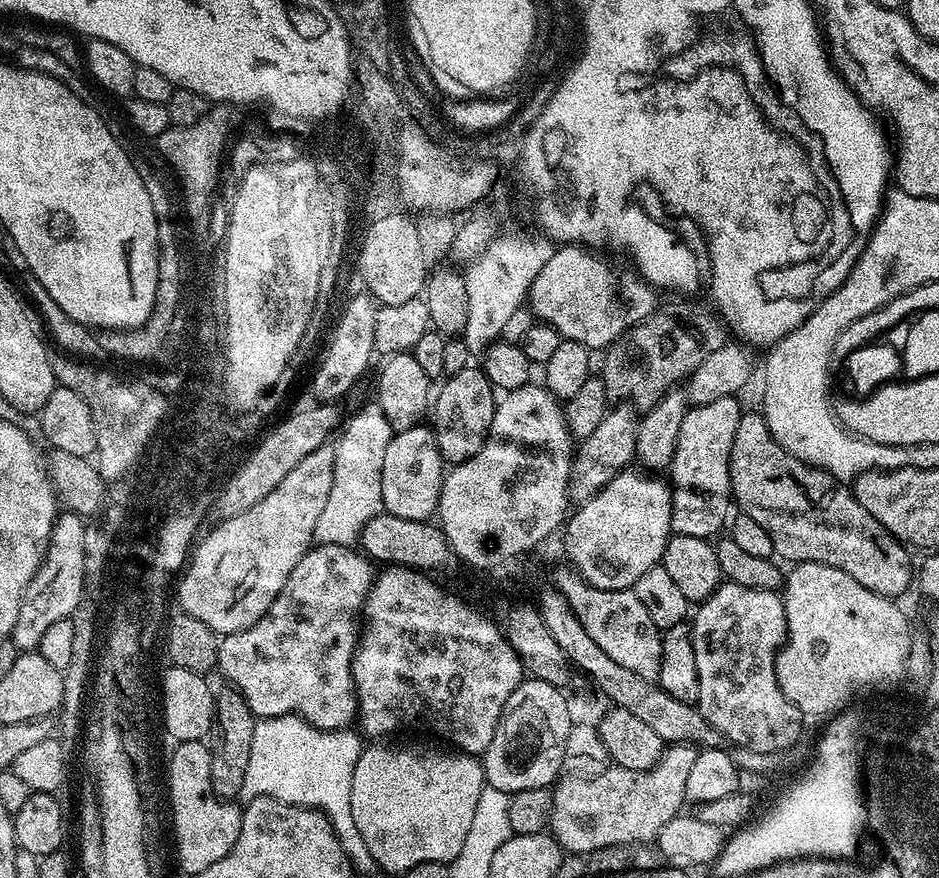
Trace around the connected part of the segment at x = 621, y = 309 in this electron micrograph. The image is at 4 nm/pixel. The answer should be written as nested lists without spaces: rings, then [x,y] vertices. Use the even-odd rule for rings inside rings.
[[[578,244],[557,247],[546,266],[543,266],[534,279],[530,293],[530,311],[537,321],[554,326],[554,330],[558,330],[563,339],[578,342],[590,350],[608,348],[658,308],[657,289],[631,263],[611,264],[606,257],[600,255],[604,254],[597,254],[593,249]]]

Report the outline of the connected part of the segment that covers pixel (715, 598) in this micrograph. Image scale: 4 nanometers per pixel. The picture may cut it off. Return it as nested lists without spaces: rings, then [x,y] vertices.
[[[722,582],[716,592],[699,601],[690,620],[694,659],[698,665],[698,698],[695,707],[702,718],[720,732],[729,745],[756,751],[786,751],[800,736],[800,711],[782,694],[776,677],[776,653],[788,635],[786,610],[779,591],[754,590],[750,586]]]

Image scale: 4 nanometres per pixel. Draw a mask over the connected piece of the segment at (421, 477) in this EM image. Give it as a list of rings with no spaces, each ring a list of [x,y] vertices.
[[[417,426],[393,435],[390,446],[386,446],[386,458],[382,458],[382,502],[384,511],[394,518],[431,521],[440,507],[440,495],[446,475],[446,462],[436,445],[436,436],[431,427]]]

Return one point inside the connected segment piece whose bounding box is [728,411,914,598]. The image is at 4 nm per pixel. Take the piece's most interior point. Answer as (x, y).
(811, 516)

